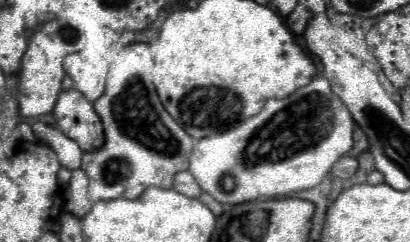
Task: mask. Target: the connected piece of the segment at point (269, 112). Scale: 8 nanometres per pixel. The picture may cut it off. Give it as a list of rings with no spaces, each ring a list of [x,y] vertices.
[[[314,77],[306,87],[284,99],[268,99],[262,111],[224,133],[194,139],[190,173],[220,203],[246,203],[256,199],[286,197],[316,187],[352,145],[354,121],[344,103],[332,93],[324,77]]]

